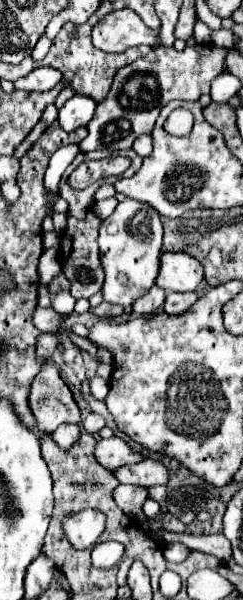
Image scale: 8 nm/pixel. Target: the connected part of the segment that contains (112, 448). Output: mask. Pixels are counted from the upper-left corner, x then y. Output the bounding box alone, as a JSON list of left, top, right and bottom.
[94,437,144,471]

